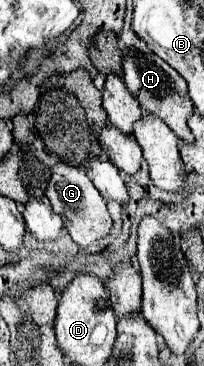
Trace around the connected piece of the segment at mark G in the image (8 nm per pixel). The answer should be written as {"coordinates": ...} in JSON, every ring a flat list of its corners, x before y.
{"coordinates":[[59,164,51,172,53,176,47,186,47,198,51,200,53,210,63,218,65,228,69,230,73,242,79,244,81,248,87,248,95,244,99,238,109,236,113,228,113,220,107,212,105,200,99,196,97,188,93,186,89,172,83,172,83,168,67,168,67,164]]}

